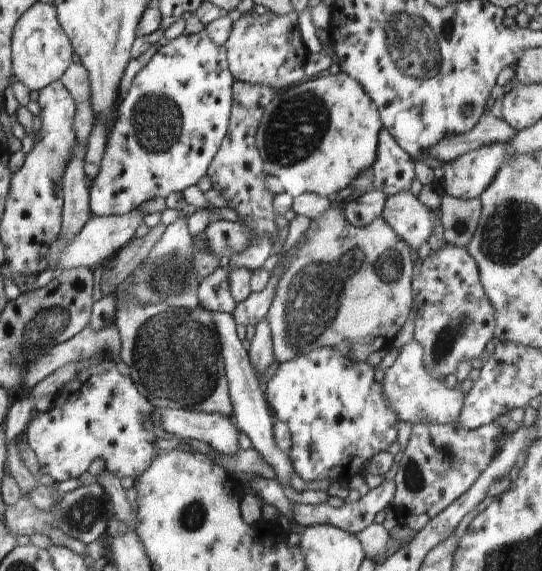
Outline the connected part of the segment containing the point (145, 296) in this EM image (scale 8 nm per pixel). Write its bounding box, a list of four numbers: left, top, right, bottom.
[87,216,204,331]

